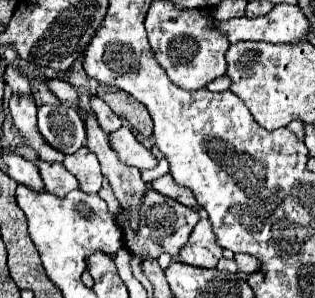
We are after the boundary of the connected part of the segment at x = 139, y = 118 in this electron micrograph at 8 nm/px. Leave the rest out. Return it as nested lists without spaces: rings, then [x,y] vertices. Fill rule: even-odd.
[[[98,84],[96,96],[102,98],[112,108],[112,112],[116,116],[120,116],[126,122],[130,122],[130,126],[134,130],[138,130],[138,134],[152,136],[152,120],[150,120],[148,110],[138,100],[134,100],[130,94],[118,90],[116,86]]]

